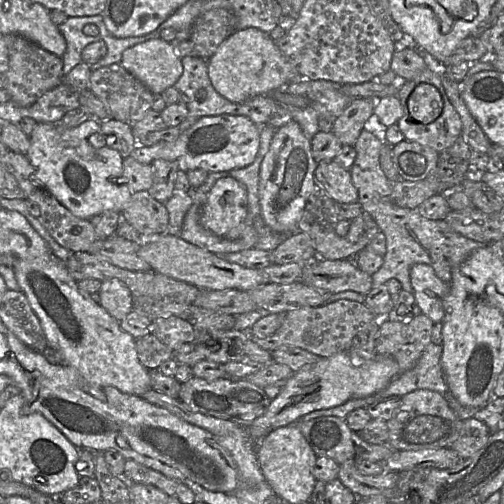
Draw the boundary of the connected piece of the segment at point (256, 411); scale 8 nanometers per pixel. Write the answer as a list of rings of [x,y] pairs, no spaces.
[[[195,376],[181,384],[178,400],[186,404],[194,412],[227,420],[241,427],[248,426],[256,418],[260,417],[271,402],[263,389],[245,379],[227,377],[207,381]]]

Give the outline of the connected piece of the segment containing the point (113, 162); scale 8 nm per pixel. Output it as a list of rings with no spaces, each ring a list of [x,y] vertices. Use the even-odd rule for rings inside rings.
[[[95,119],[74,128],[37,122],[29,135],[30,146],[26,154],[38,182],[73,215],[88,220],[106,211],[121,213],[133,193],[123,176],[124,158],[112,147],[93,147],[88,138],[94,133],[101,133]]]

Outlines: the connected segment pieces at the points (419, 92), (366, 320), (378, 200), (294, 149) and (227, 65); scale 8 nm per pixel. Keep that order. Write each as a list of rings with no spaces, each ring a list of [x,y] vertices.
[[[419,83],[407,100],[407,109],[415,122],[429,124],[440,116],[443,109],[443,98],[433,85]]]
[[[342,299],[317,307],[291,310],[282,317],[282,324],[274,334],[264,338],[250,335],[251,339],[271,353],[281,346],[294,346],[320,357],[329,357],[341,351],[348,351],[353,338],[366,329],[376,316],[366,304]]]
[[[364,129],[353,145],[356,159],[349,171],[364,212],[374,218],[386,237],[386,254],[383,256],[380,269],[372,275],[372,287],[396,279],[401,283],[403,290],[413,293],[410,270],[413,265],[419,263],[431,266],[440,279],[450,283],[452,271],[484,244],[455,232],[445,220],[430,220],[421,216],[416,208],[397,206],[391,196],[393,183],[385,176],[380,164],[382,145],[374,134]]]
[[[290,120],[276,129],[260,168],[259,200],[262,217],[273,231],[293,234],[298,230],[306,203],[315,181],[317,162],[298,122]]]
[[[253,27],[233,30],[216,52],[207,59],[207,64],[208,75],[215,90],[235,103],[266,94],[300,76],[269,34]]]

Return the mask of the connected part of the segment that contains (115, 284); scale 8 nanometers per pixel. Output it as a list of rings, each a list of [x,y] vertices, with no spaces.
[[[117,278],[102,281],[98,294],[99,305],[117,321],[121,321],[133,310],[132,294],[129,288]]]

